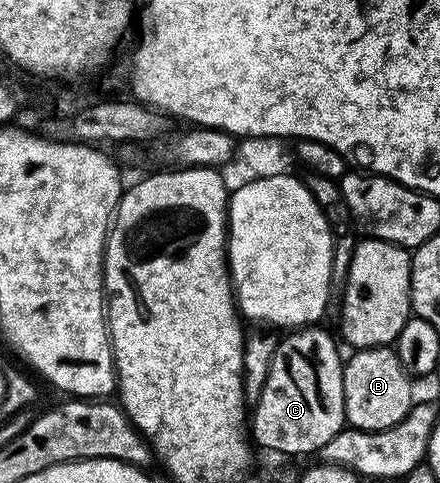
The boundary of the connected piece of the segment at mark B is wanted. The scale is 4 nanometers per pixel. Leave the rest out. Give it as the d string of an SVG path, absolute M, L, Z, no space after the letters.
M394 347L364 348L343 365L343 415L346 423L361 431L383 431L396 426L413 405L412 377L401 366Z

